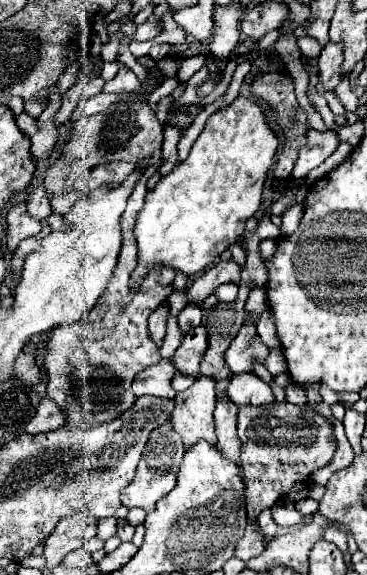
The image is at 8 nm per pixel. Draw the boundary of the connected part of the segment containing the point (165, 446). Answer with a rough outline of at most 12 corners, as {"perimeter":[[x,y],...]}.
{"perimeter":[[170,420],[150,434],[120,496],[146,512],[176,486],[184,454]]}

